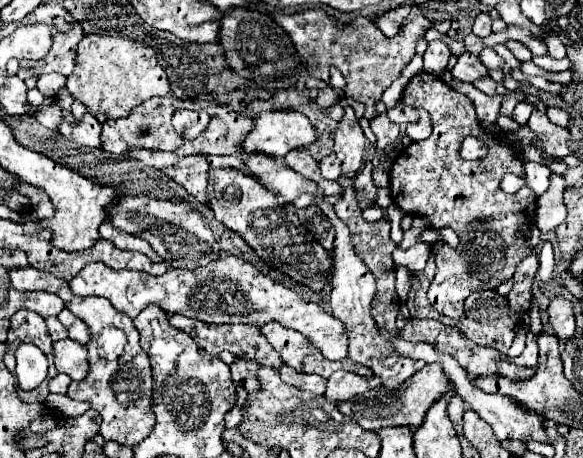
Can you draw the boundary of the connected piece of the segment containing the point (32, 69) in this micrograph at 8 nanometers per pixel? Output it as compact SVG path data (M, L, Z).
M72 24L72 30L68 32L54 30L54 48L48 54L48 58L40 62L22 62L18 78L28 80L30 76L42 76L50 72L60 72L68 76L74 70L74 54L76 54L76 46L82 40L82 36L84 32L80 24Z

